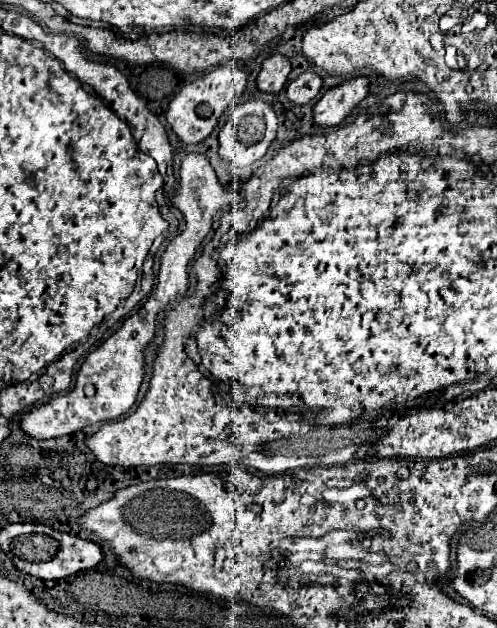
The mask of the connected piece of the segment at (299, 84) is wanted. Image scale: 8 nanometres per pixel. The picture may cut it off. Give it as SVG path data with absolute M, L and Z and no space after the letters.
M306 71L288 85L288 99L296 105L304 105L316 99L320 89L322 89L322 77L318 73Z

